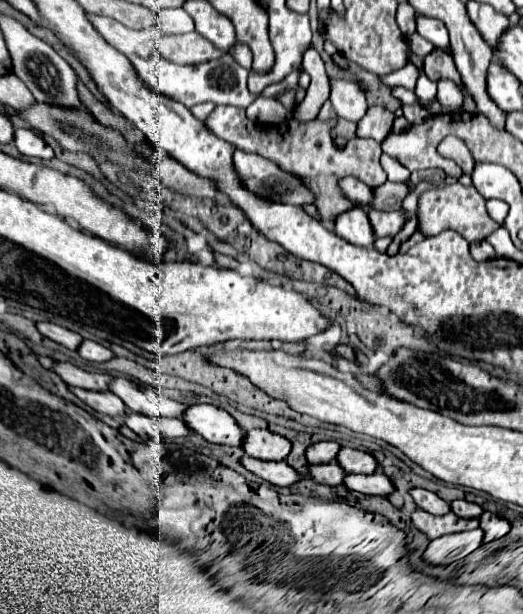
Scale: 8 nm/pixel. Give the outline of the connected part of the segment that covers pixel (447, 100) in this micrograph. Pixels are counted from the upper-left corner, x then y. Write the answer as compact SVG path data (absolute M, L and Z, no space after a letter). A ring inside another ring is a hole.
M439 80L437 82L437 100L445 108L457 108L463 104L463 88L455 86L451 80Z

